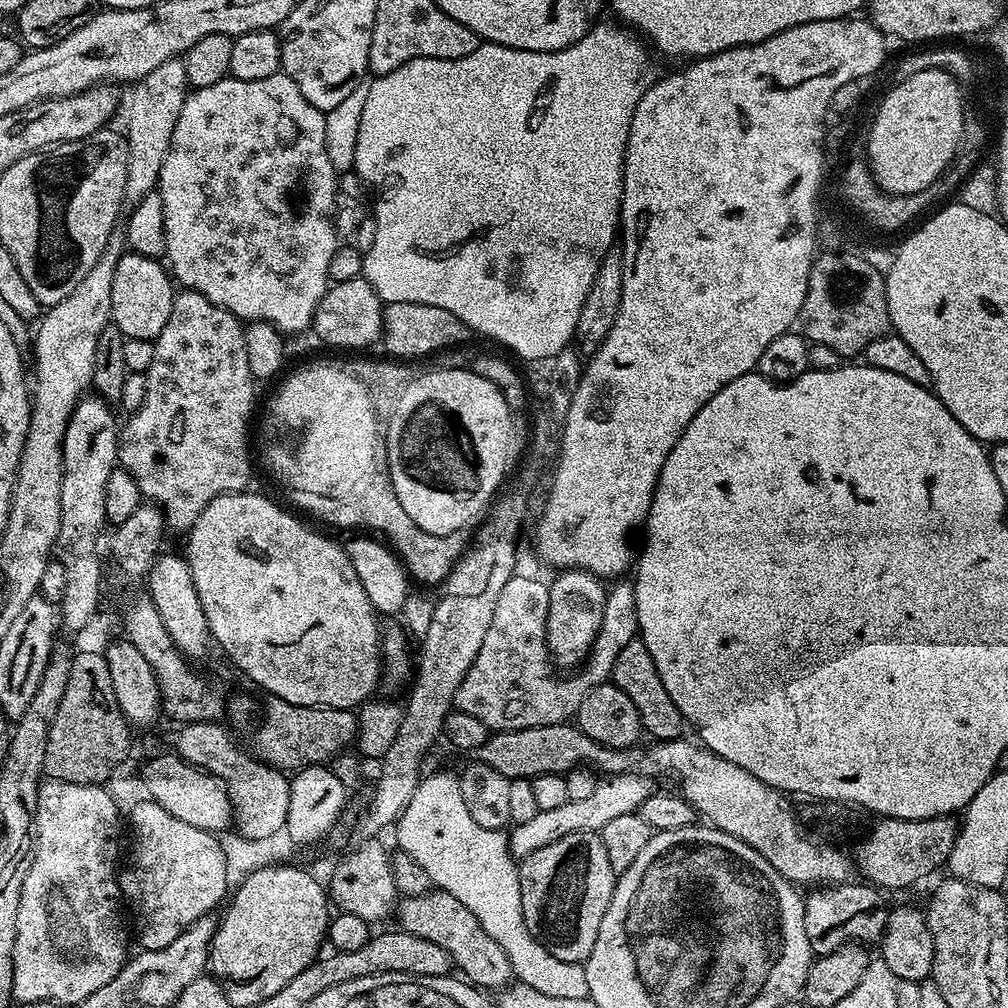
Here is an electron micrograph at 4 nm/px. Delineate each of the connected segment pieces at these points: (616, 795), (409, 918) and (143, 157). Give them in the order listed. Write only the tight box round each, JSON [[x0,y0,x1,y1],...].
[[508,772,653,858],[394,890,513,990],[124,59,190,206]]

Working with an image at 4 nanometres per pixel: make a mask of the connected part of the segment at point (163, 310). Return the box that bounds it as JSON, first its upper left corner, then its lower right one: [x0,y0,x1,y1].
[111,250,174,341]

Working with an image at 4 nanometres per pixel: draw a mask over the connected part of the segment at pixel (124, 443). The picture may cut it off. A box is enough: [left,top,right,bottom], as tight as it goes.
[118,292,257,534]

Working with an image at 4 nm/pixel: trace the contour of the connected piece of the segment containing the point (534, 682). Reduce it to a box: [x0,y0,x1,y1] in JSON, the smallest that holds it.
[454,574,638,732]

